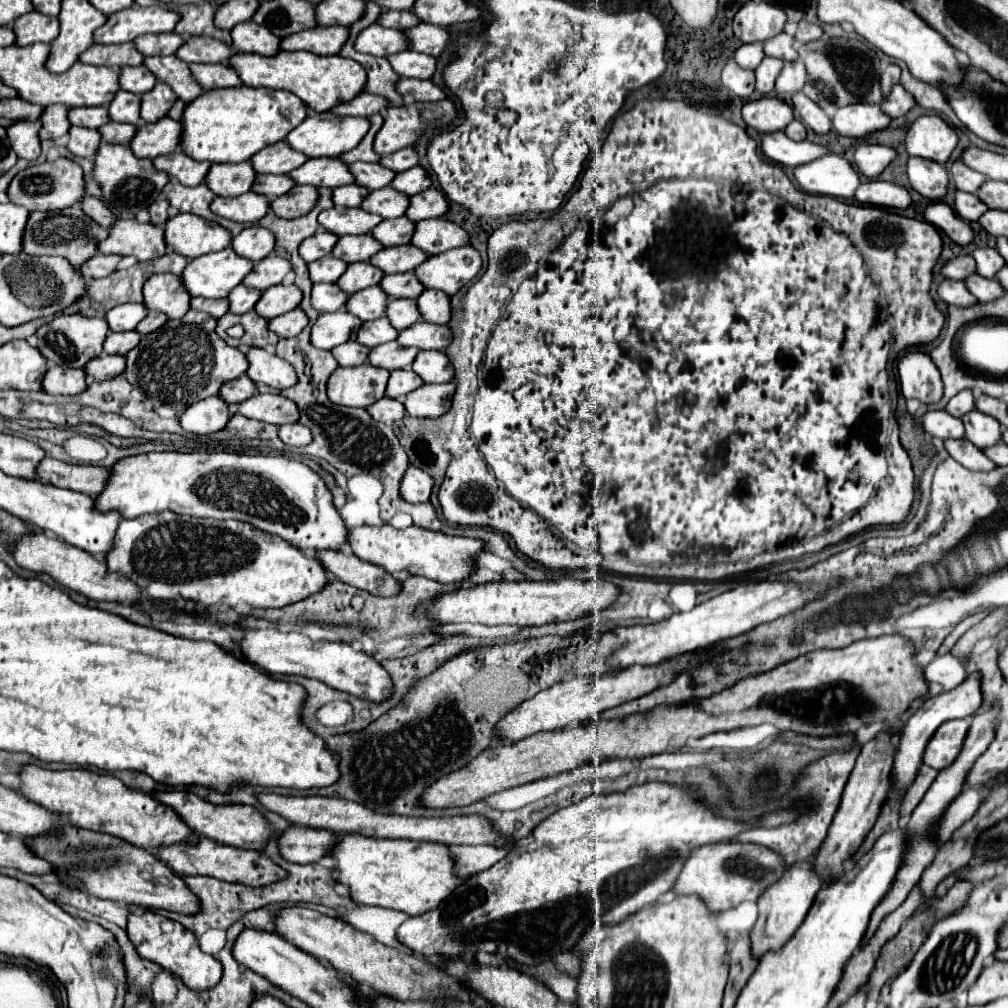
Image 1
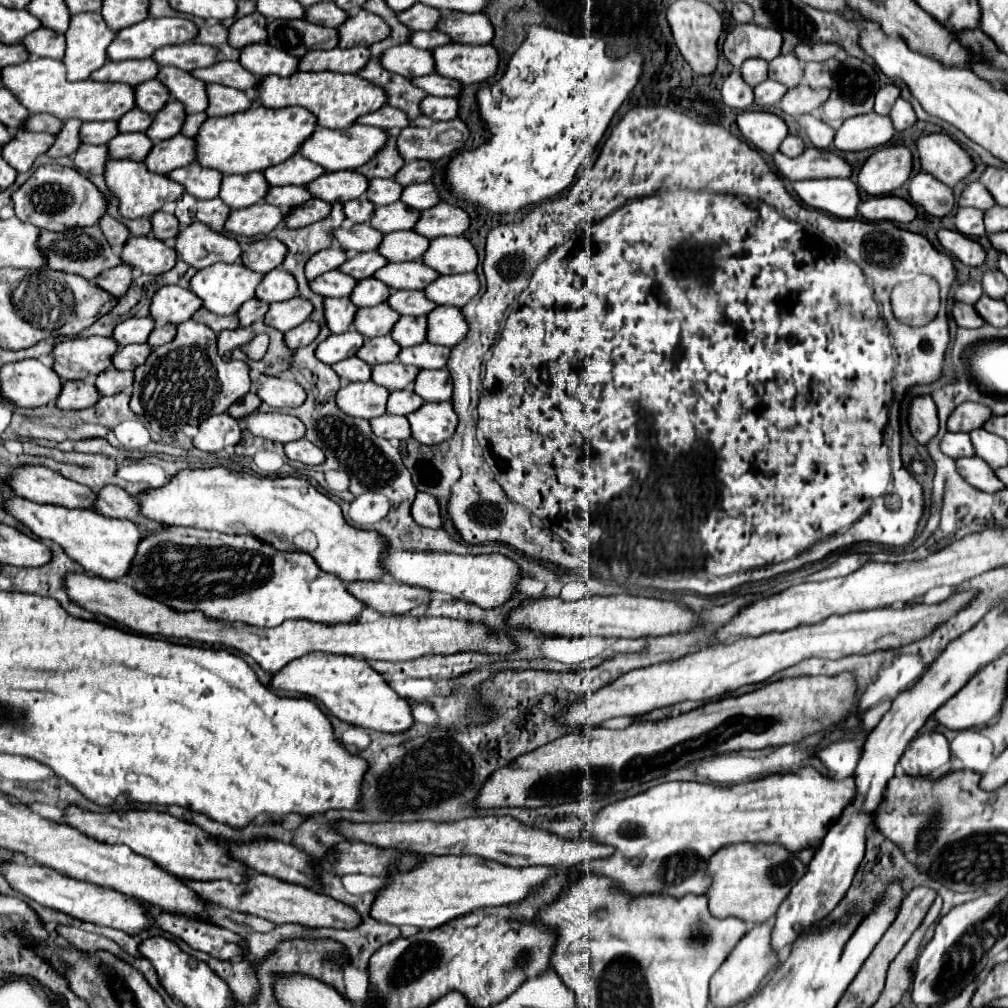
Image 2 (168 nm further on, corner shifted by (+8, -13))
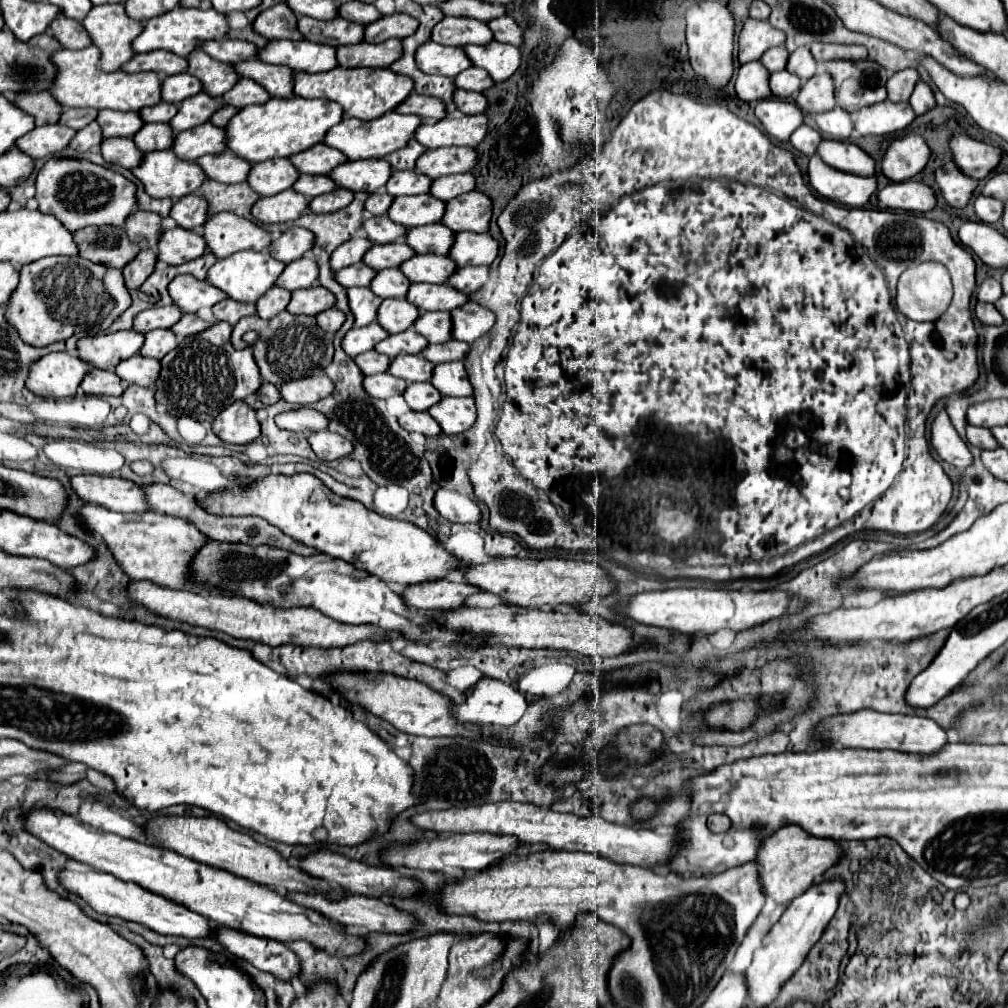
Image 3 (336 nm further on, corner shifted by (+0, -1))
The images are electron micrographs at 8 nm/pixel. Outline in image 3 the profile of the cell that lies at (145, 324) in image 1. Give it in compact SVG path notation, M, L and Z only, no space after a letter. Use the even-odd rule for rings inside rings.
M183 314L183 318L171 326L171 332L177 336L177 340L185 338L185 336L191 336L195 332L201 332L203 328L209 328L211 324L201 320L197 314Z

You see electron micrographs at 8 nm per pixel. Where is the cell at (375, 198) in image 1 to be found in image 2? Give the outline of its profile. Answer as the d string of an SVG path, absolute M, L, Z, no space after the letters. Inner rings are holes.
M395 202L387 206L377 206L369 224L383 234L395 232L395 230L413 230L419 216L421 216L419 210L409 208L403 202Z

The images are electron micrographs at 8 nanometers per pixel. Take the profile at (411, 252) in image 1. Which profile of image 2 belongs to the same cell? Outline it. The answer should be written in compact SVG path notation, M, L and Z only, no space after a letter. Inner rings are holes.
M401 262L401 264L387 264L383 266L375 278L385 282L393 290L423 290L427 284L431 284L435 278L439 278L439 272L419 262Z

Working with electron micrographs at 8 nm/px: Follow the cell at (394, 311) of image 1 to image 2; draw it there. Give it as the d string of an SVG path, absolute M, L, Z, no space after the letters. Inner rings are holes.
M401 316L391 332L393 340L401 344L401 348L417 346L427 340L427 318L425 316Z

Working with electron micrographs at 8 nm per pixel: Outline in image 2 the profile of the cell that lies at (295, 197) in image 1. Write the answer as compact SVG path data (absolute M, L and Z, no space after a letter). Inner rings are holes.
M313 198L307 204L297 206L295 210L291 210L285 216L285 224L289 228L303 228L307 224L313 224L313 222L319 222L319 220L327 218L329 212L331 212L331 204L327 204L327 202L319 200L319 198Z

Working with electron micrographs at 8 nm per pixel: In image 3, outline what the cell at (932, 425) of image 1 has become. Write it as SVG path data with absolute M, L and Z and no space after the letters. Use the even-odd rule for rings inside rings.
M967 426L967 442L977 448L983 448L983 450L995 450L999 446L993 440L993 434L981 426Z

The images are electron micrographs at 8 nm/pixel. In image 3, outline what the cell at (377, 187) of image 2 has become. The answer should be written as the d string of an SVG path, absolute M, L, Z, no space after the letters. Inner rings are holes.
M393 170L389 182L385 184L387 194L391 196L407 196L407 194L427 194L431 180L415 170Z

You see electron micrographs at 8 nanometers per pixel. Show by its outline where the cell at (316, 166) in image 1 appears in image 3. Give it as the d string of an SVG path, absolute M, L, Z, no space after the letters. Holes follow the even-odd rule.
M347 160L339 168L331 170L331 180L351 192L375 192L387 184L391 176L391 166L385 160Z

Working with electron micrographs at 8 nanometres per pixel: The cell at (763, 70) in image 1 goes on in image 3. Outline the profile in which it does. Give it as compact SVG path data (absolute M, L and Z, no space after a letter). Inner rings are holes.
M783 70L783 72L771 74L769 86L771 86L771 94L775 94L779 98L793 98L795 92L799 92L799 88L801 88L801 80L795 74Z

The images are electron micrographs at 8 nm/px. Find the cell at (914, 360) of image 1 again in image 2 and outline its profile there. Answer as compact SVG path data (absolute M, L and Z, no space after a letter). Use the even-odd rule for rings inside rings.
M931 396L915 398L909 408L909 428L915 440L923 446L927 446L939 432L939 420L937 420L937 408L931 400Z

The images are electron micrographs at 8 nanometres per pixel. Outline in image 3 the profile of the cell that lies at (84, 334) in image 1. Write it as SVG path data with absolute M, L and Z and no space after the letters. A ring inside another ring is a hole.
M135 330L83 336L77 340L79 358L101 370L115 370L115 364L135 356L141 346L143 334Z

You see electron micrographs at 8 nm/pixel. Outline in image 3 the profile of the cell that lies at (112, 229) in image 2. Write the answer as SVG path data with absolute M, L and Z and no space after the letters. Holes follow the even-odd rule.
M137 210L125 220L125 234L131 242L139 242L141 238L149 238L151 248L153 248L157 244L159 232L161 232L161 218L151 212Z

